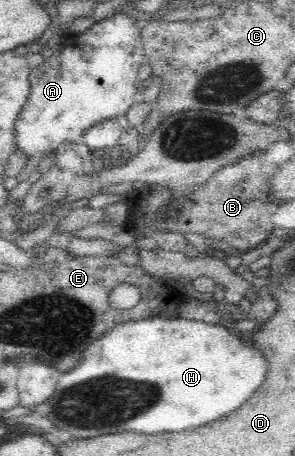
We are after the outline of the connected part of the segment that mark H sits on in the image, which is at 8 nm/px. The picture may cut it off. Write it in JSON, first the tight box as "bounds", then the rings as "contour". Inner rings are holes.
{"bounds":[35,317,266,438],"contour":[[[150,317],[116,324],[84,351],[76,367],[61,374],[54,393],[35,411],[50,419],[54,432],[66,431],[78,438],[121,431],[170,433],[206,425],[238,409],[264,381],[266,358],[252,347],[246,335],[232,334],[223,323]]]}

